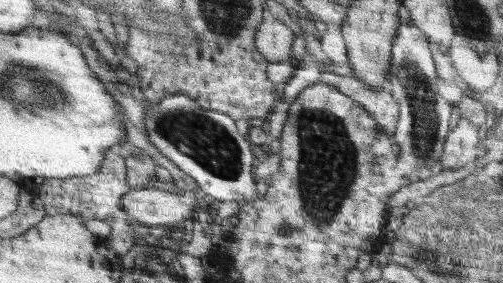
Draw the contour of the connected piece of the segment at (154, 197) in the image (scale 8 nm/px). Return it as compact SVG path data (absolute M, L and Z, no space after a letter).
M133 189L122 198L122 209L143 226L180 224L195 214L199 205L213 205L201 190Z

